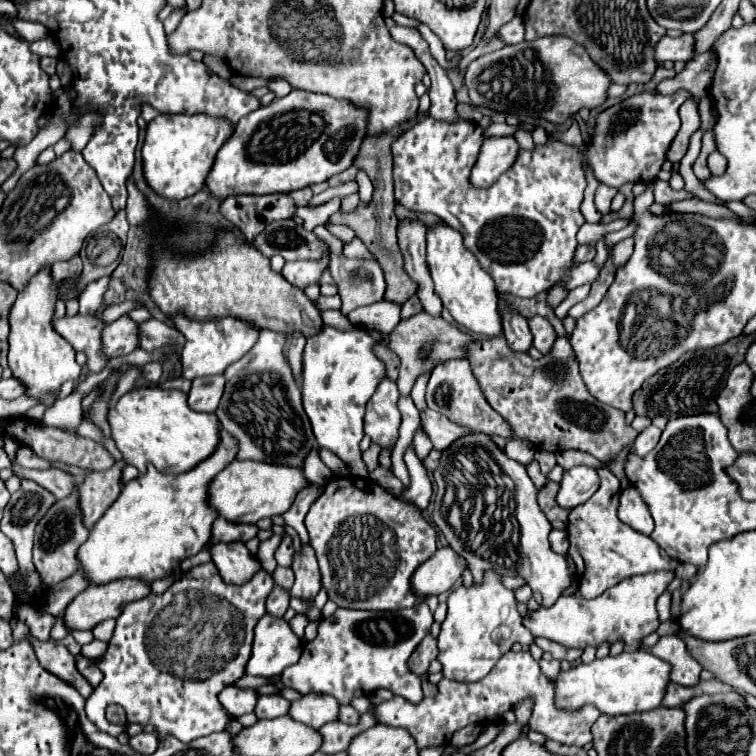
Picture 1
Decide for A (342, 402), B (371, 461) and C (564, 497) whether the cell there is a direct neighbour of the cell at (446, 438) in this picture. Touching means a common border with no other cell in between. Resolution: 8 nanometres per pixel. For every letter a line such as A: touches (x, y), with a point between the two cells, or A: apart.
A: apart
B: apart
C: apart

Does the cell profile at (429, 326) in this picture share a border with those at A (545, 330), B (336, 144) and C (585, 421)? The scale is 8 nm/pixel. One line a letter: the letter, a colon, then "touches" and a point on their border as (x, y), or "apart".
A: apart
B: apart
C: touches (466, 347)

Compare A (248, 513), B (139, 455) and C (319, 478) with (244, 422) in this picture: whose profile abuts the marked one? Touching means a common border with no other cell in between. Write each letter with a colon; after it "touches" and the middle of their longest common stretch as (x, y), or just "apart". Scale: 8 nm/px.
A: touches (268, 462)
B: touches (219, 420)
C: touches (306, 455)

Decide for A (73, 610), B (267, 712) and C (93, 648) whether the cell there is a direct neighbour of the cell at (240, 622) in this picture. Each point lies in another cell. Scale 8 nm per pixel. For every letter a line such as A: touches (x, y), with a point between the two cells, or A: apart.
A: touches (131, 602)
B: apart
C: touches (102, 654)

